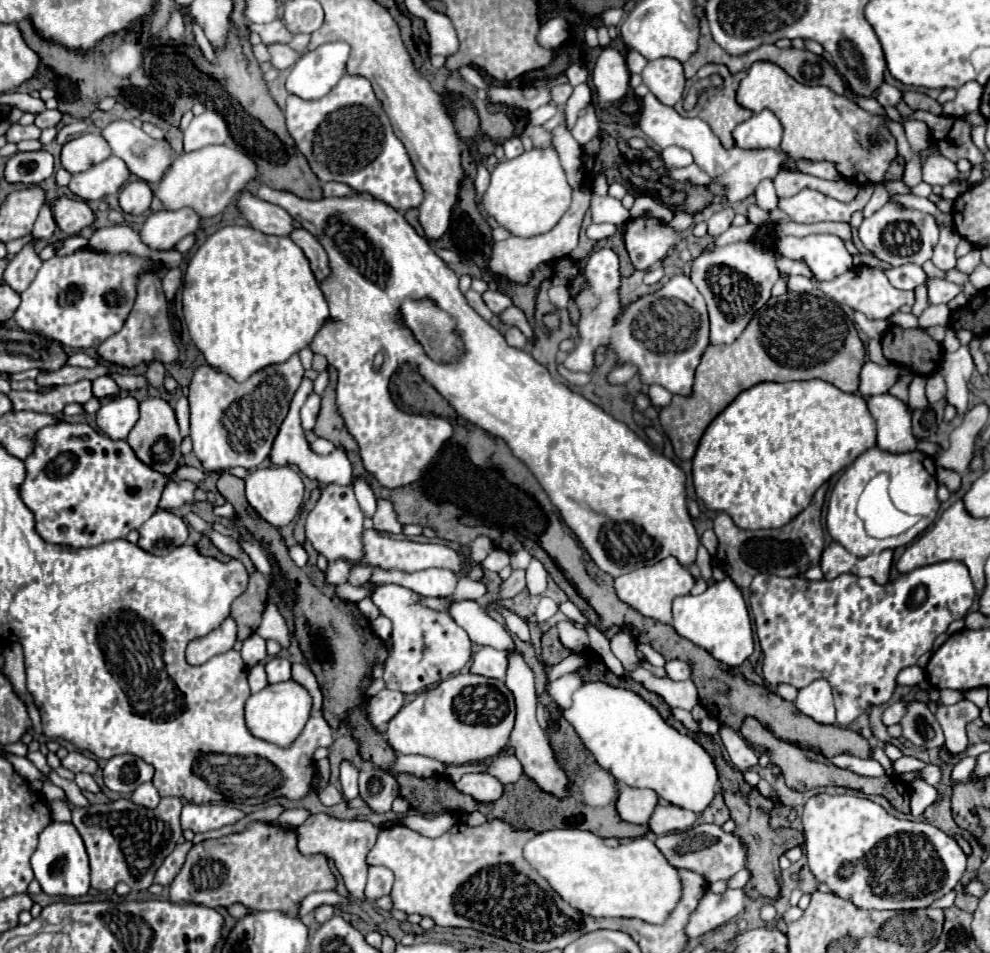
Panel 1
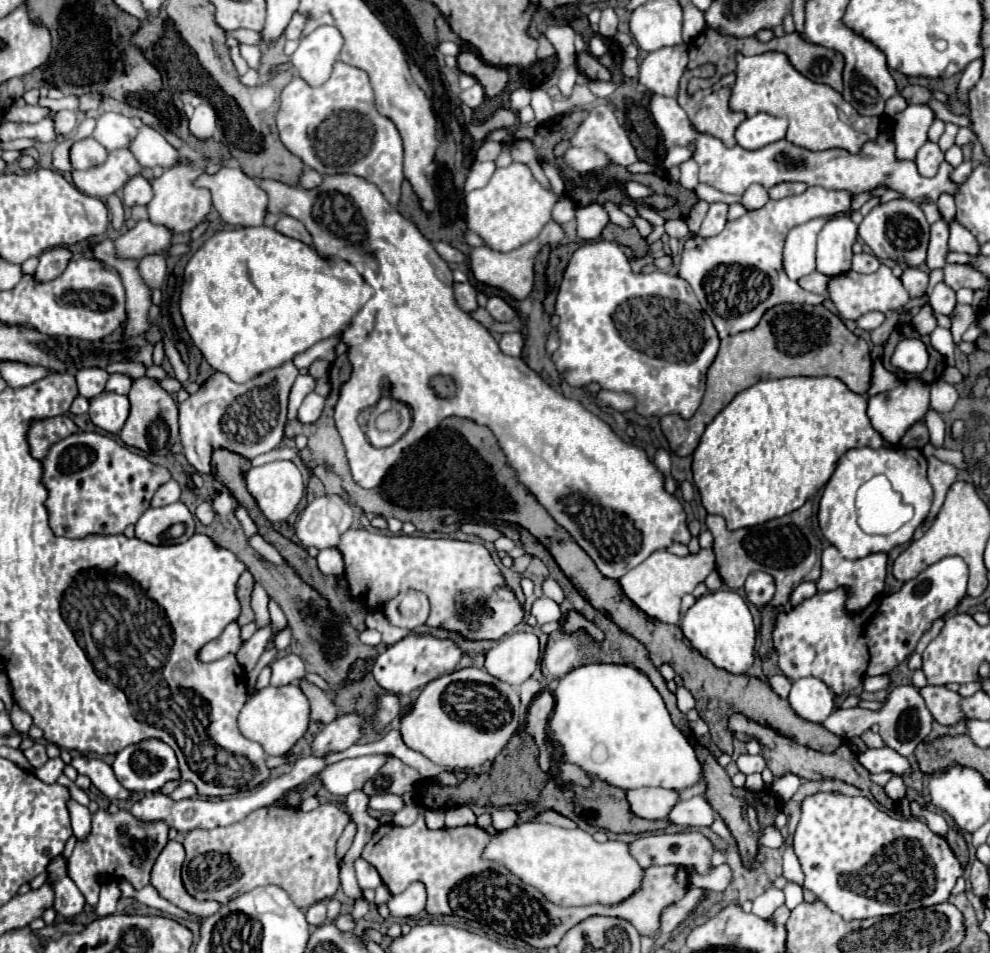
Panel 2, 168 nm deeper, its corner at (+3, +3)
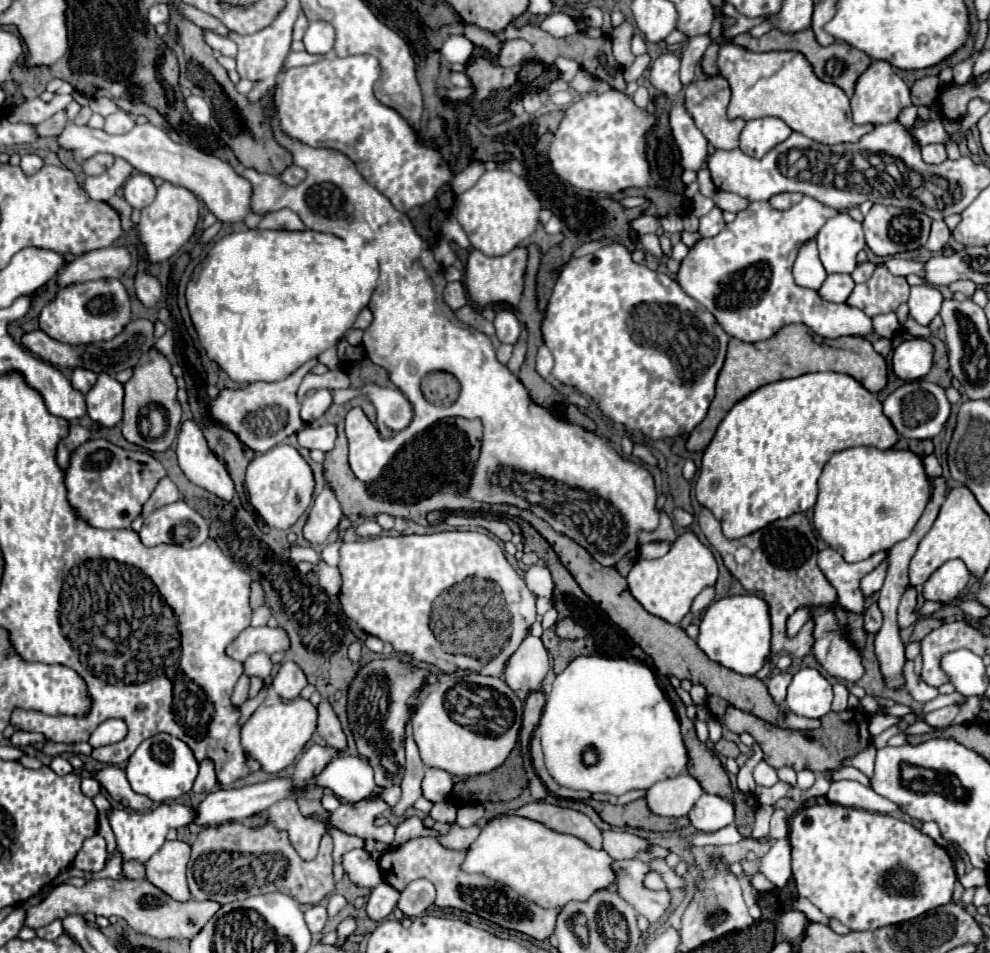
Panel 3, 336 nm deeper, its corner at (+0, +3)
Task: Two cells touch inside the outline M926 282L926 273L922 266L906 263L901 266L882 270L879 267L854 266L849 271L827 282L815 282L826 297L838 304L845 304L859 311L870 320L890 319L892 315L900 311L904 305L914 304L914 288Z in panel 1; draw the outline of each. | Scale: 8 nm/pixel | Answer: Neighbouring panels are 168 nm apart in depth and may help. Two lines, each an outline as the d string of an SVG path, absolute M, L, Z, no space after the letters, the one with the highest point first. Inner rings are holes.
M906 263L884 271L892 286L900 290L913 291L926 282L926 273L922 266L917 264Z
M854 266L834 280L815 283L816 288L820 289L830 300L852 307L854 311L862 312L870 322L889 320L904 305L912 306L914 304L914 292L900 290L892 286L885 271L879 267Z

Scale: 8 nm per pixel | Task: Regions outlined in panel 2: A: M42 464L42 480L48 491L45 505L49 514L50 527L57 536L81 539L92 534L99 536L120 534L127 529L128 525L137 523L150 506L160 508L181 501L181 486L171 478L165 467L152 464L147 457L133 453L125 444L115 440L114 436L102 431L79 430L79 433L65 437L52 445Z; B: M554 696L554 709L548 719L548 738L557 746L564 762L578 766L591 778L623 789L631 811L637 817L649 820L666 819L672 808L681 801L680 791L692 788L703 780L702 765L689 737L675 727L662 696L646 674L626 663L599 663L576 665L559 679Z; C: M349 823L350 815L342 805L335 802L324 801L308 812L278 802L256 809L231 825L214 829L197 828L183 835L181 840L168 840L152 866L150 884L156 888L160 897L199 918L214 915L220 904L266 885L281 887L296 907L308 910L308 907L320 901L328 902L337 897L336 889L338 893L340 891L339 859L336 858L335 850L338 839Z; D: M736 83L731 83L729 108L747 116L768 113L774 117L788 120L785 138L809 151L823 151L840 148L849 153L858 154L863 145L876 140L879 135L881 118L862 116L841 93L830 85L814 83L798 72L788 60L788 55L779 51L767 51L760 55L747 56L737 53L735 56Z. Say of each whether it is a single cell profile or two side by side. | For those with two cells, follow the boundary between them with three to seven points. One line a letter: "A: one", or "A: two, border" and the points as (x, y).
A: two, border (170, 477), (153, 493), (149, 501), (150, 505)
B: two, border (625, 792), (629, 788), (639, 788), (641, 786), (674, 788), (679, 792)
C: two, border (181, 840), (184, 849), (180, 872), (183, 886), (196, 899), (217, 900), (221, 903)
D: one

